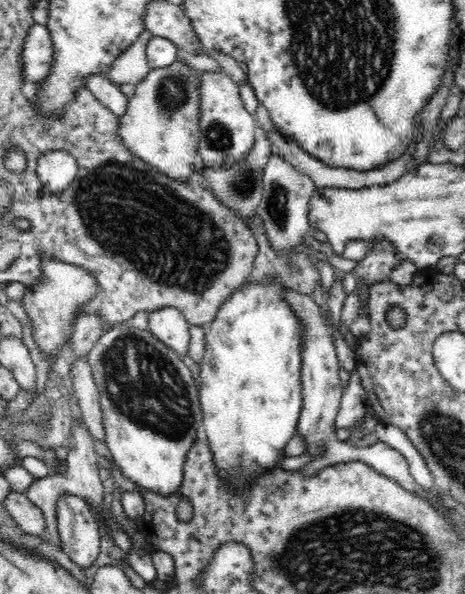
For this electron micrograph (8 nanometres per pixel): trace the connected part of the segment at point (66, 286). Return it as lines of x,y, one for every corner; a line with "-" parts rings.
45,259
42,262
45,280
40,285
26,288
22,307
32,320
32,332
44,354
55,355
60,349
67,347
71,324
77,315
77,308
93,298
97,292
97,281
83,269
57,259

